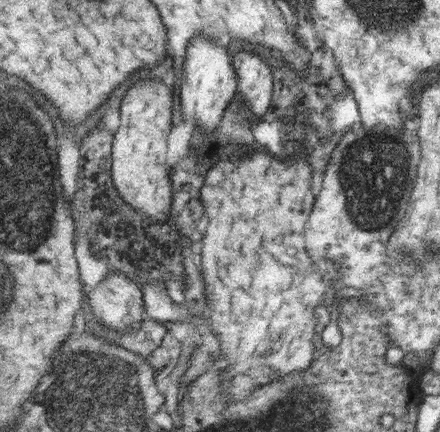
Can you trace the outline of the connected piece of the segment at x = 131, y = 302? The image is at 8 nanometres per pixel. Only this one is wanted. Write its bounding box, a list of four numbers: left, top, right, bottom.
[88,273,143,333]

